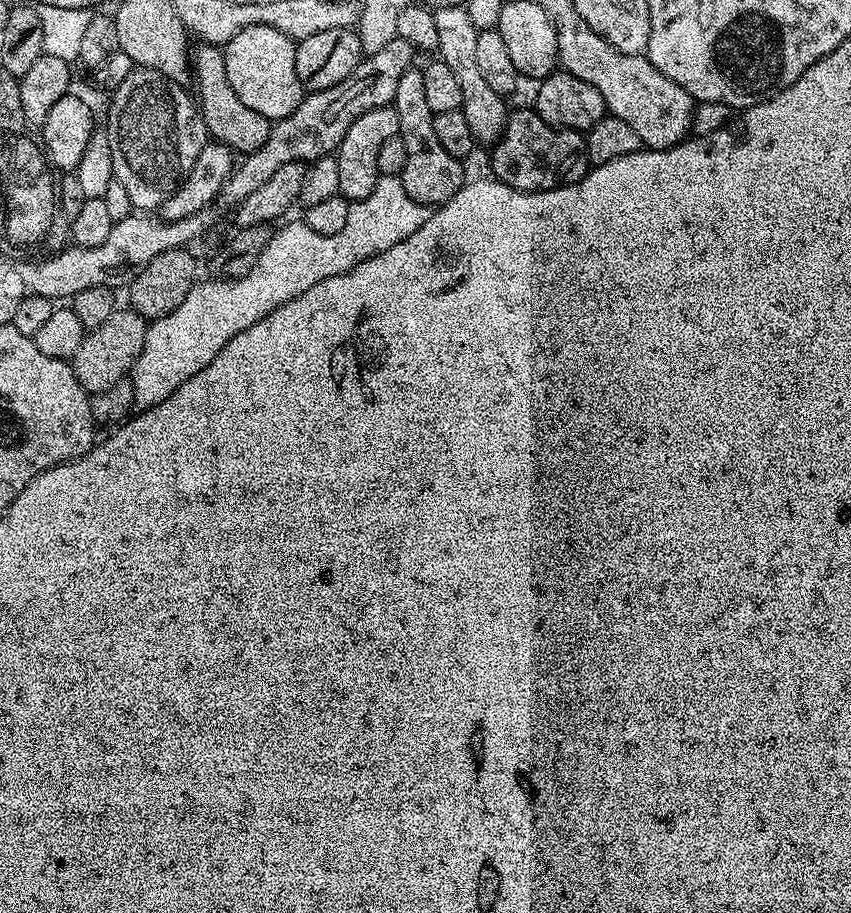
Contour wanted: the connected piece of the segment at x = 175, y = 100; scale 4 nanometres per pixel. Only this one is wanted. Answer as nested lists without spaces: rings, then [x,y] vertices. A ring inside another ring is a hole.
[[[133,67],[132,73],[111,93],[112,105],[108,108],[106,131],[110,142],[110,154],[114,158],[114,178],[122,182],[133,209],[156,210],[175,194],[184,176],[190,174],[202,146],[209,143],[208,128],[200,116],[199,107],[193,97],[170,78],[149,68]]]

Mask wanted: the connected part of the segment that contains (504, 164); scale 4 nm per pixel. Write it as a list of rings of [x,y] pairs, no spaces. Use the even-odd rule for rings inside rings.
[[[522,106],[518,109],[520,116],[514,111],[509,113],[512,124],[504,125],[504,133],[498,141],[498,167],[504,176],[502,183],[508,180],[508,186],[516,184],[516,189],[523,192],[544,192],[546,189],[575,183],[590,170],[586,140],[576,140],[579,131],[570,136],[570,130],[550,126],[542,118],[536,120],[537,112],[528,116],[531,107]]]

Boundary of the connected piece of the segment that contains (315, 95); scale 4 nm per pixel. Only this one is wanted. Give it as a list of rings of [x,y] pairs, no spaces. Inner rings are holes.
[[[399,38],[391,40],[386,47],[365,55],[356,72],[350,78],[330,86],[330,90],[310,92],[300,101],[300,105],[286,118],[275,121],[270,130],[270,138],[262,142],[258,150],[247,153],[244,160],[235,165],[228,180],[222,186],[218,204],[228,210],[235,209],[247,196],[254,194],[286,162],[311,162],[319,156],[335,153],[336,147],[346,138],[346,130],[354,126],[357,118],[362,118],[366,110],[386,108],[393,103],[398,82],[406,70],[413,67],[414,50]]]

